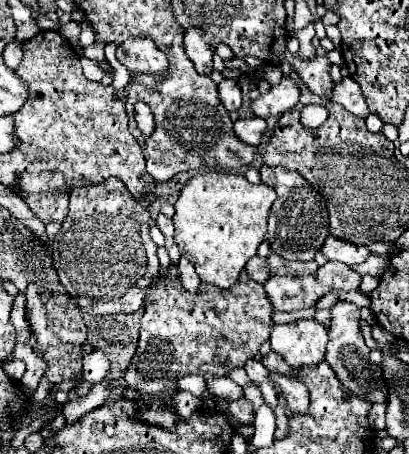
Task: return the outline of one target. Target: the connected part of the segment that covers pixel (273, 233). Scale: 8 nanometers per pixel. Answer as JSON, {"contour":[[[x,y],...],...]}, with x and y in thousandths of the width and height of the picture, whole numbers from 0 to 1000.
{"contour":[[[636,368],[636,399],[675,421],[675,443],[655,474],[650,531],[665,553],[709,575],[763,575],[802,522],[802,460],[792,434],[733,381],[694,368]]]}

